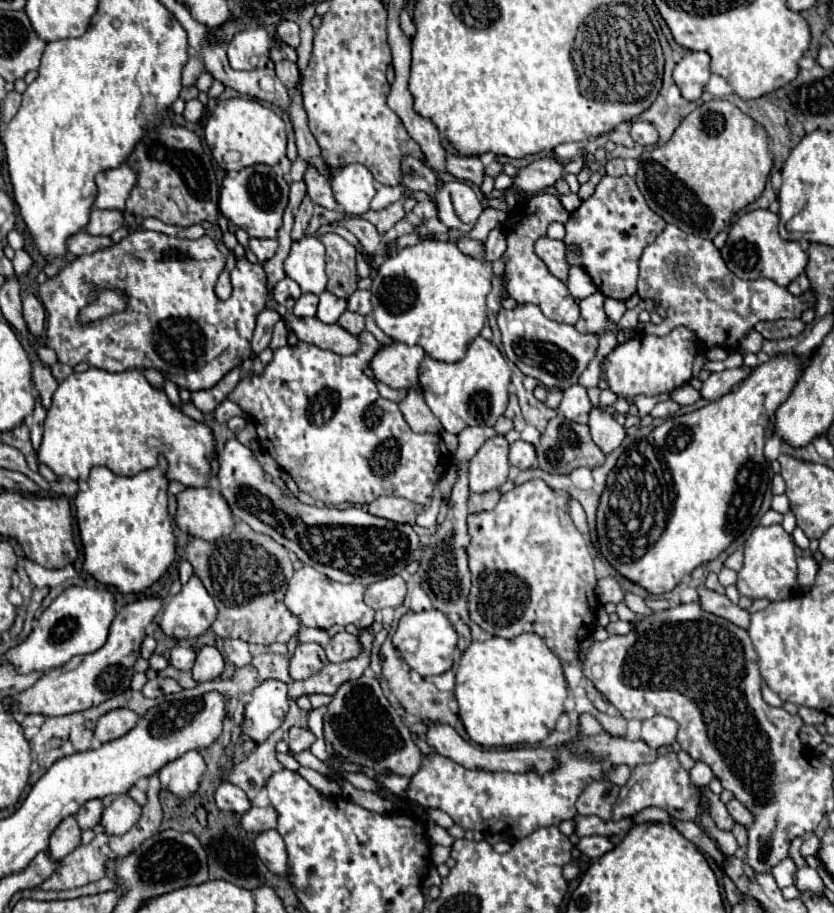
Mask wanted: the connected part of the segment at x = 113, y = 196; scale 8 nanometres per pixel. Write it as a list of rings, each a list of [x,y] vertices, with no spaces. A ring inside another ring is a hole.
[[[123,163],[115,169],[107,169],[97,173],[97,197],[93,201],[95,209],[115,209],[125,211],[125,199],[129,197],[129,191],[133,189],[137,175],[133,175],[133,169]]]

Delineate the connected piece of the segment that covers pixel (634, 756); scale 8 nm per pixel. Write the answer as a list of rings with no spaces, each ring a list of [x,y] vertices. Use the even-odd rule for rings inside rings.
[[[579,715],[579,731],[571,741],[559,747],[557,765],[547,773],[537,773],[529,769],[525,773],[509,771],[479,771],[465,769],[455,761],[429,753],[423,755],[419,771],[411,777],[405,795],[423,807],[435,807],[445,811],[455,825],[473,831],[489,833],[511,833],[515,839],[523,839],[539,827],[559,825],[565,819],[577,815],[575,801],[583,787],[591,781],[601,781],[605,773],[617,765],[627,765],[635,769],[643,763],[655,761],[655,749],[645,741],[629,741],[627,737],[615,737],[607,733],[601,723],[589,715]]]

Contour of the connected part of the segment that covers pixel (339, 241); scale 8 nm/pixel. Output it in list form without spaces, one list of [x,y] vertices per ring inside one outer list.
[[[335,233],[321,235],[321,243],[327,249],[327,289],[347,299],[357,289],[357,249]]]

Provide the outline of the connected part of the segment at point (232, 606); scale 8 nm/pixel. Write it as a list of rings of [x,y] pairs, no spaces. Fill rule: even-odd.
[[[237,521],[233,531],[223,537],[223,555],[219,543],[221,541],[209,543],[203,539],[191,539],[185,547],[187,561],[193,565],[195,575],[205,585],[219,611],[211,629],[219,637],[243,639],[257,645],[287,643],[301,625],[283,605],[283,595],[293,575],[287,549],[269,535],[255,533],[245,521]]]

